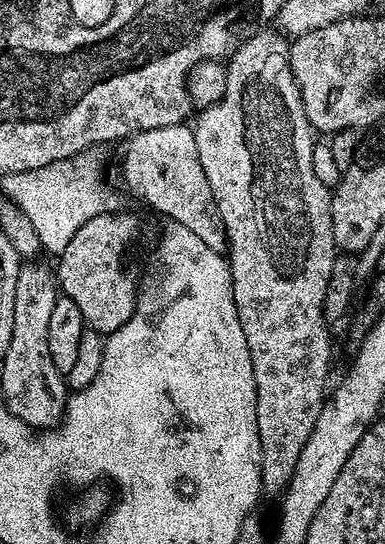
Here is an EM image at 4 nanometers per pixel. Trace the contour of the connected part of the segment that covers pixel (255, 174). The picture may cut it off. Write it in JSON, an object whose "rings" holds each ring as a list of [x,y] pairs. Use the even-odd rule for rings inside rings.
{"rings":[[[273,29],[258,30],[261,31],[258,35],[250,34],[244,41],[238,42],[235,50],[228,56],[225,68],[227,93],[223,93],[223,97],[214,107],[206,107],[198,114],[201,116],[198,117],[197,123],[195,122],[193,132],[195,145],[199,149],[199,162],[203,164],[203,173],[207,173],[207,181],[211,181],[213,200],[225,226],[227,258],[233,282],[233,296],[239,313],[239,325],[243,325],[243,337],[247,337],[247,349],[251,349],[251,365],[255,373],[255,393],[257,394],[255,417],[261,446],[261,485],[266,496],[277,497],[284,492],[285,486],[291,481],[295,473],[295,465],[299,461],[299,453],[303,453],[303,445],[307,445],[307,437],[311,437],[311,429],[315,429],[315,421],[319,421],[321,406],[325,404],[327,398],[325,382],[329,379],[329,362],[333,359],[333,339],[325,328],[327,320],[323,313],[323,293],[327,293],[327,281],[331,281],[331,265],[337,260],[339,251],[334,244],[331,229],[330,188],[325,187],[323,181],[315,177],[315,169],[311,169],[315,132],[313,126],[307,121],[299,85],[291,73],[289,43],[284,34],[269,30]]]}

